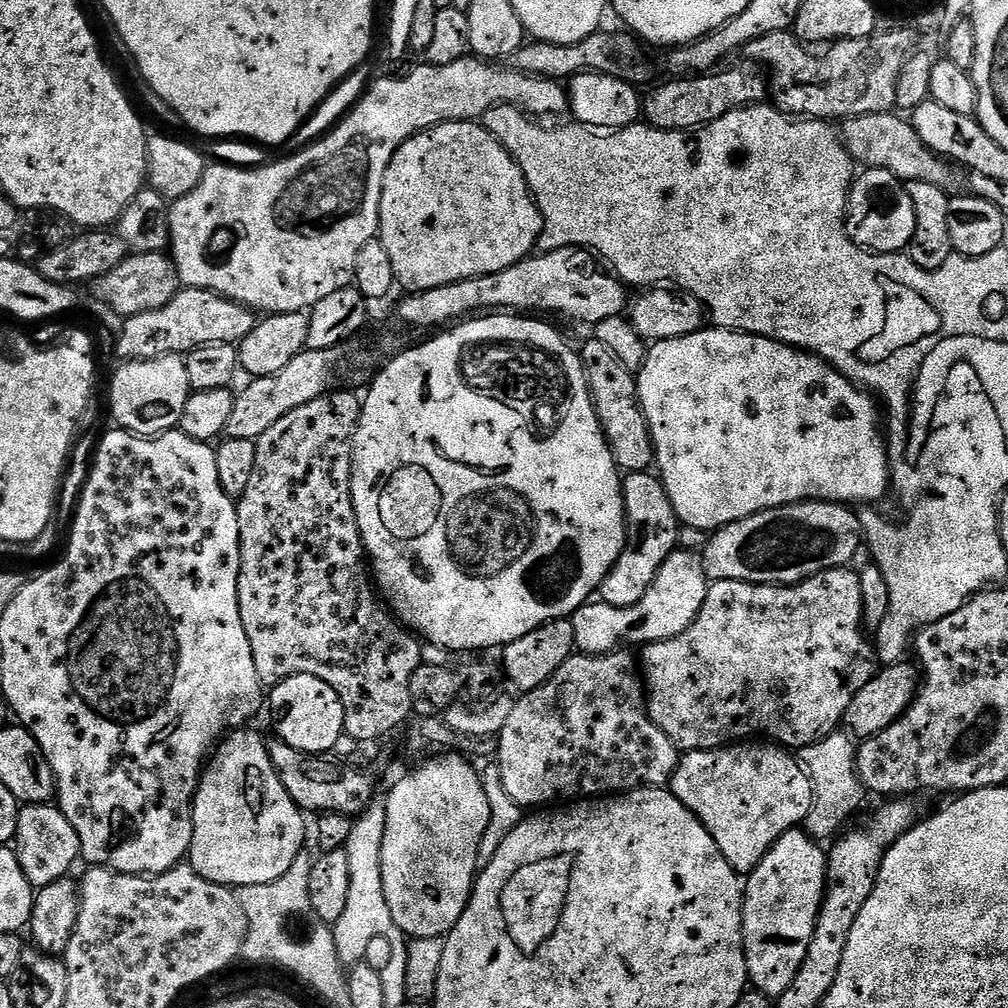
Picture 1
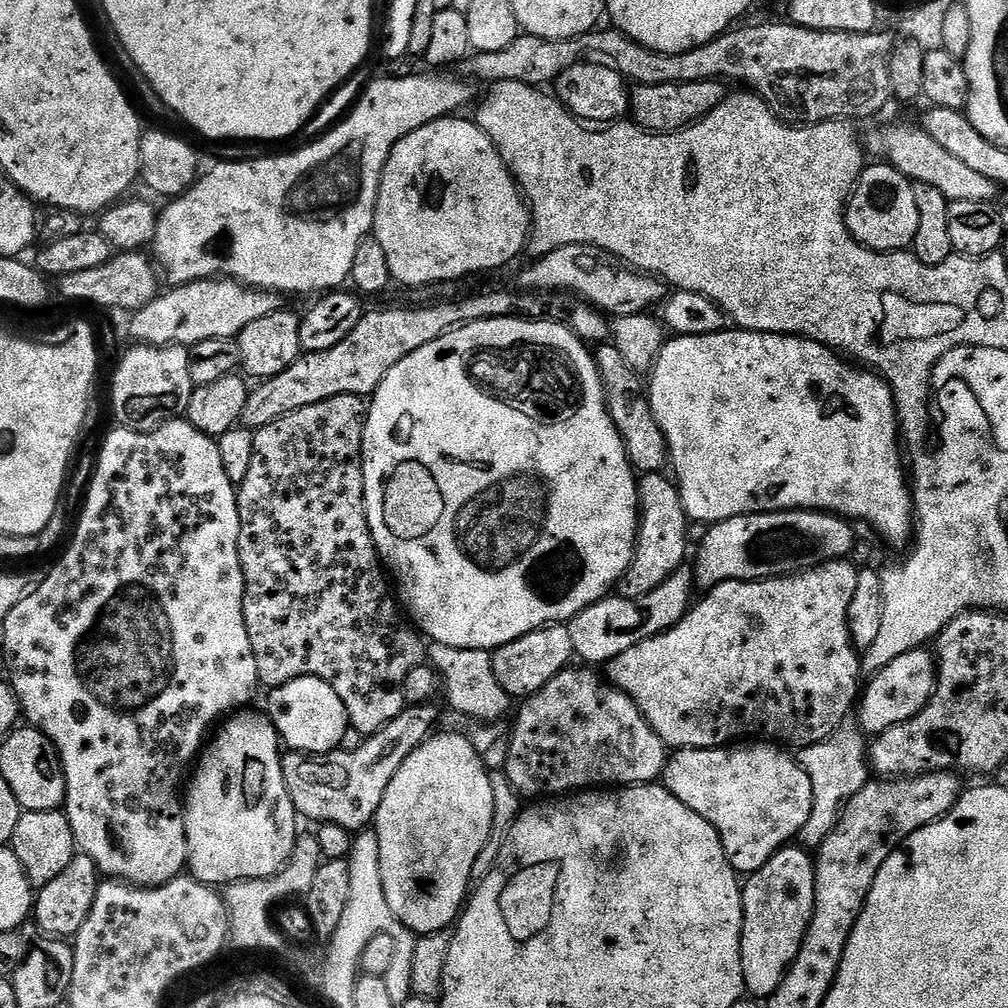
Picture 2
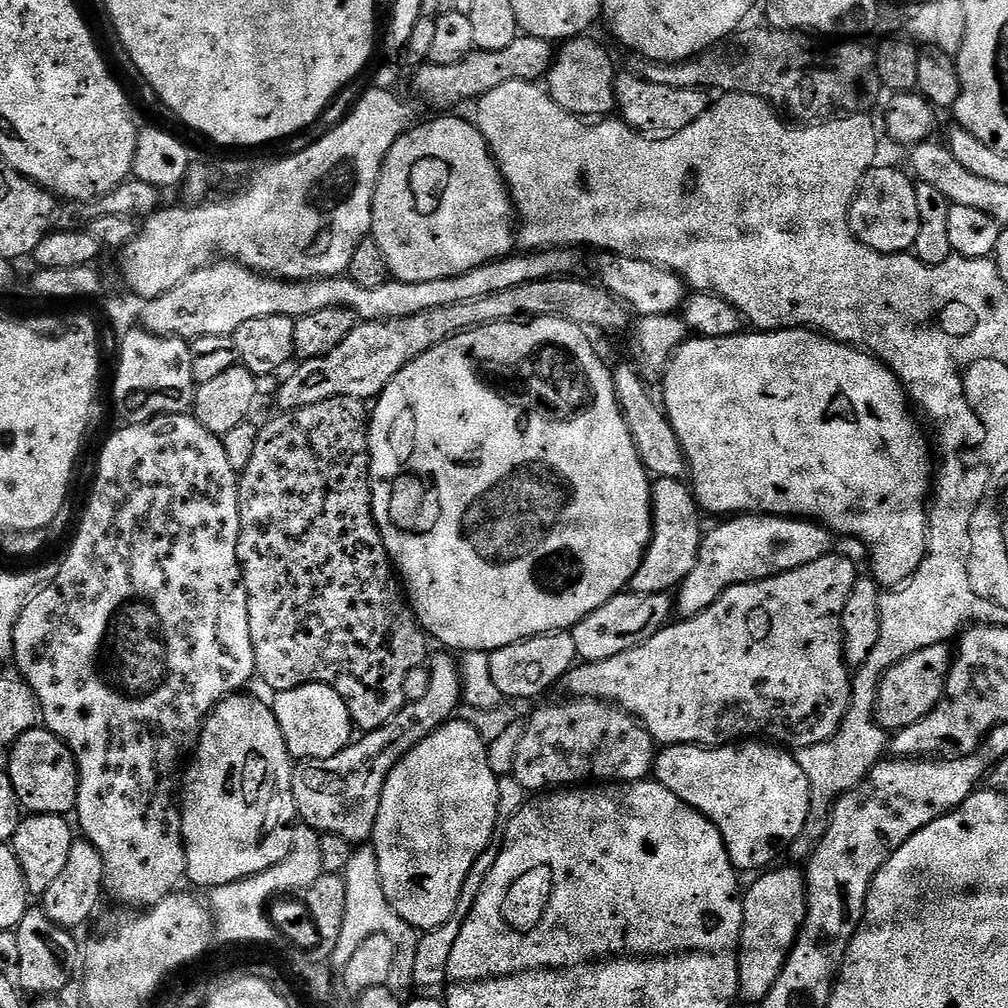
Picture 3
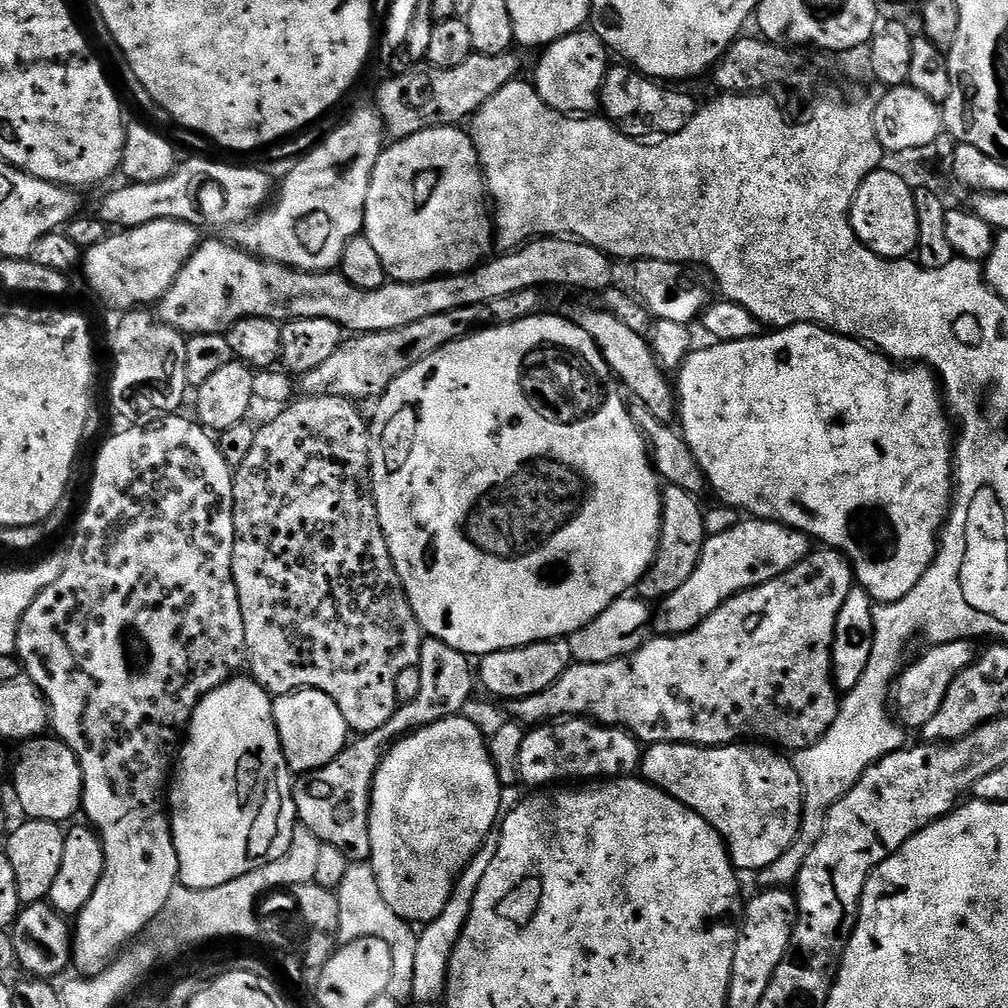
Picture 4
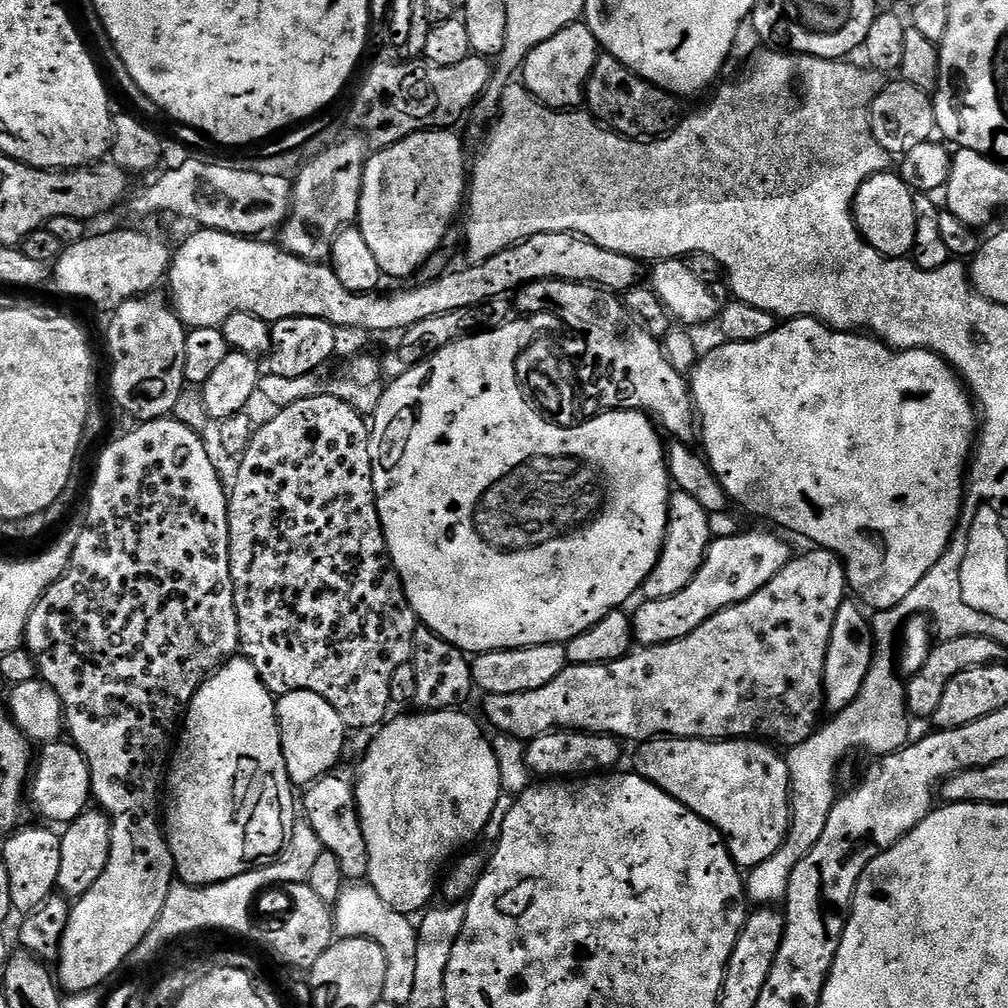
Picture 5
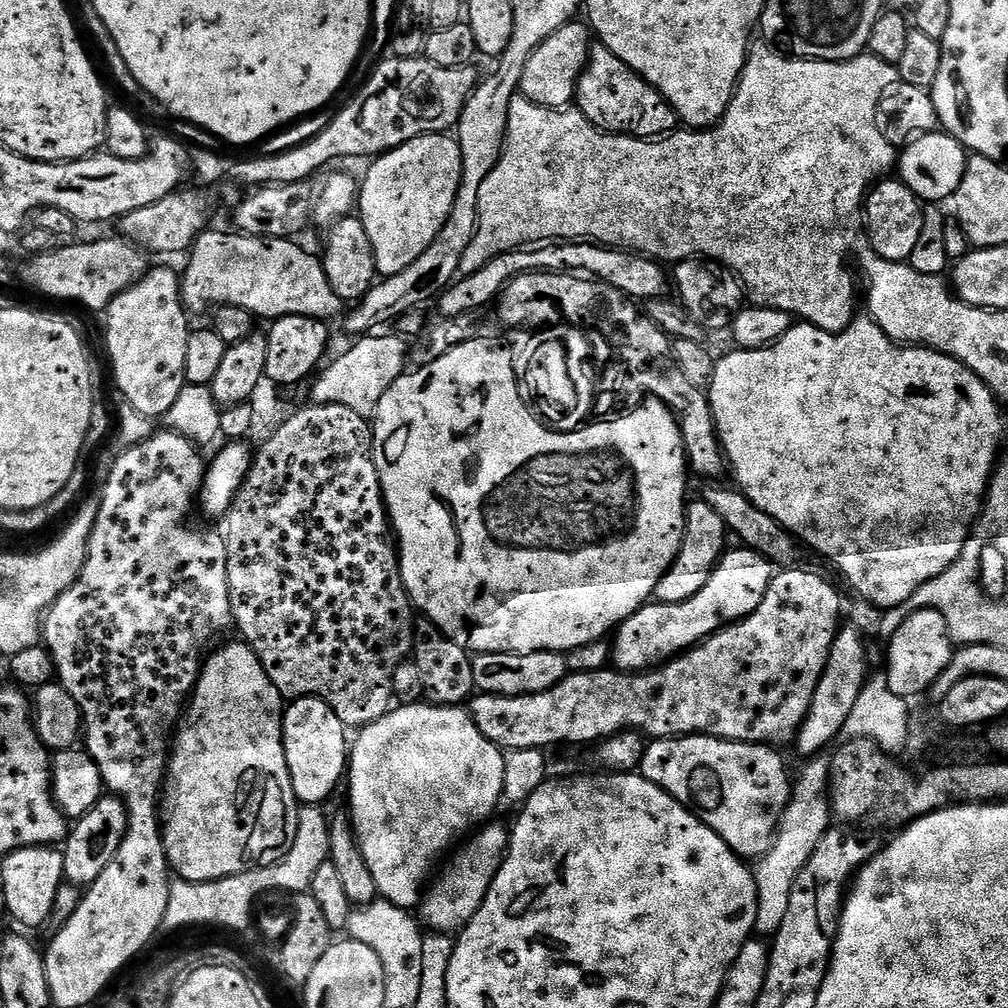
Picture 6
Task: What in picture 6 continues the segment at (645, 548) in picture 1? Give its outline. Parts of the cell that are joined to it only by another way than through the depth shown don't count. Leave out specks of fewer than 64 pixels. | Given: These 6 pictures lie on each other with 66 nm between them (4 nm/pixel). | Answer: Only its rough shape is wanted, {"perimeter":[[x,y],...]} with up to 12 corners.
{"perimeter":[[703,498],[684,510],[684,541],[651,594],[694,598],[726,549],[726,522]]}

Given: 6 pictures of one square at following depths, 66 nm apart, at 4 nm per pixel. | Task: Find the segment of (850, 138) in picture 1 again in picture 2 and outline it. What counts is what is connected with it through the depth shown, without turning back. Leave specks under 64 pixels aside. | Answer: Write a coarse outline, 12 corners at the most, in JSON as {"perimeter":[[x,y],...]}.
{"perimeter":[[923,127],[876,128],[873,157],[950,202],[991,205],[998,186]]}

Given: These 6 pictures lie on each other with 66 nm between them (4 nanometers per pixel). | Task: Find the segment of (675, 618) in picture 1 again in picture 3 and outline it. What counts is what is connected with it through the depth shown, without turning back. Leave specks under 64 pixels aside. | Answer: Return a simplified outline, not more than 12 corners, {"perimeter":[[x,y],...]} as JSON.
{"perimeter":[[619,592],[571,629],[593,664],[658,634],[669,593]]}

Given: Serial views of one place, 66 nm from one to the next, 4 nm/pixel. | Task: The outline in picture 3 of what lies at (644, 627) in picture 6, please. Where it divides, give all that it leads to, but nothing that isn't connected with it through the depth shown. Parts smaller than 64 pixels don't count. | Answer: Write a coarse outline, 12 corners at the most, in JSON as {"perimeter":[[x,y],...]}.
{"perimeter":[[740,514],[700,542],[674,596],[702,614],[728,588],[818,562],[823,524]]}

